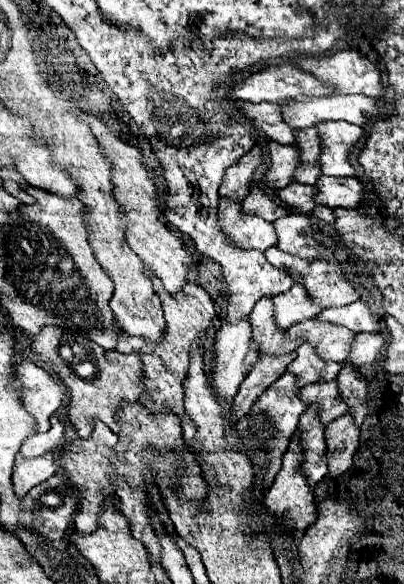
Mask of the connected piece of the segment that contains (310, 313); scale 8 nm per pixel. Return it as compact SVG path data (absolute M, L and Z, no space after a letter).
M299 283L293 285L287 293L275 295L273 305L275 305L275 319L281 329L289 329L293 323L317 317L323 309L309 301L305 287L301 287Z

